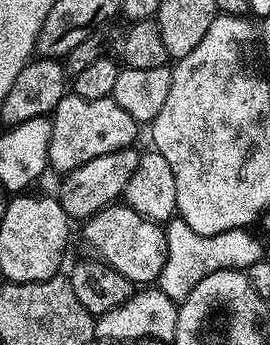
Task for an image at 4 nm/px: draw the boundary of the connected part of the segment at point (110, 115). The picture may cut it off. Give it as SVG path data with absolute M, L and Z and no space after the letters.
M66 94L51 114L51 142L48 146L49 167L66 175L79 165L103 156L104 153L121 151L132 146L139 123L111 97L95 100Z

